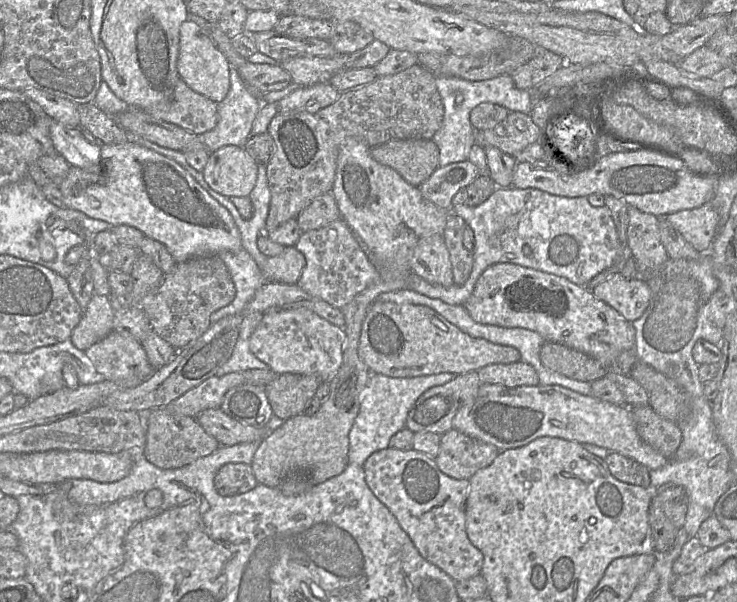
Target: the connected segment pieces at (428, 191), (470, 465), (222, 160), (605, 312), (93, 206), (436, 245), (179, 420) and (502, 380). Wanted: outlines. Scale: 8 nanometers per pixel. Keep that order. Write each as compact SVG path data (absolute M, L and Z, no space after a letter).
M467 159L438 167L418 188L427 201L449 210L456 192L466 188L479 175L480 170Z
M451 428L441 435L439 451L434 458L439 470L454 479L469 479L476 471L490 465L499 450L493 445L474 439Z
M228 145L209 155L202 172L216 192L229 198L249 196L256 183L258 164L244 147Z
M497 263L484 270L463 307L477 323L535 331L546 341L564 344L610 367L616 367L616 360L623 351L635 347L636 332L633 324L611 306L596 298L587 286L580 286L564 277L518 264Z
M135 142L101 144L98 164L88 168L71 166L58 188L62 194L63 207L103 220L111 227L135 227L145 236L163 243L177 263L243 248L239 229L224 206L210 196L178 162Z
M433 234L420 238L410 261L412 274L441 286L454 284L449 251L443 234Z
M165 407L144 410L147 412L147 441L144 446L146 459L161 469L177 469L208 456L221 445L209 435L195 418L170 413Z
M520 360L508 364L490 364L477 371L482 383L500 384L507 387L536 386L539 377L536 370Z

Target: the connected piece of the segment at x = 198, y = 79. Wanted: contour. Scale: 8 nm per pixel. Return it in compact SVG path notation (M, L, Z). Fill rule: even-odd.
M186 19L180 27L177 69L179 77L195 92L216 103L222 101L230 88L230 63L207 33L194 21Z

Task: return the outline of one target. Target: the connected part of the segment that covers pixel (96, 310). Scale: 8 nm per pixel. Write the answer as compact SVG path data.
M94 294L70 339L75 347L85 351L112 330L115 303L110 297Z

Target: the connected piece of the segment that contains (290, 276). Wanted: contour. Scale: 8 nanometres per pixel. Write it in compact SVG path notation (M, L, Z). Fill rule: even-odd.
M294 245L285 247L278 255L268 257L260 269L266 282L296 284L305 265L305 256Z

